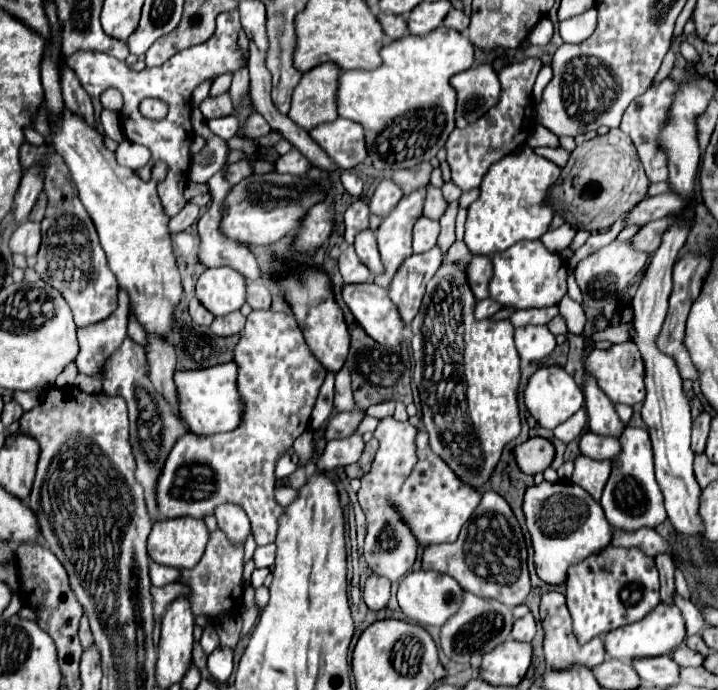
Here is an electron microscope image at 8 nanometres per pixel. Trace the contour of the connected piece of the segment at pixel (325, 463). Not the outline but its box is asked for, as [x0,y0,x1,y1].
[315,436,365,472]

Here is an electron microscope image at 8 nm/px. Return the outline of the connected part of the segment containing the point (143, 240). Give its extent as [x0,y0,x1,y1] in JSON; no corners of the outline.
[31,106,183,338]

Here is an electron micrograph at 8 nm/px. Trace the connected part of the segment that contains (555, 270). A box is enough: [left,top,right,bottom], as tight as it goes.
[489,240,567,310]

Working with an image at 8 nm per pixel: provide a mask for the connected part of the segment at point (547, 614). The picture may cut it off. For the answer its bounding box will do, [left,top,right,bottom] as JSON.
[541,592,605,670]

